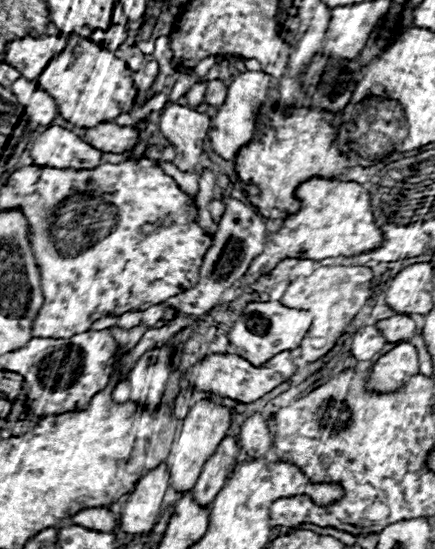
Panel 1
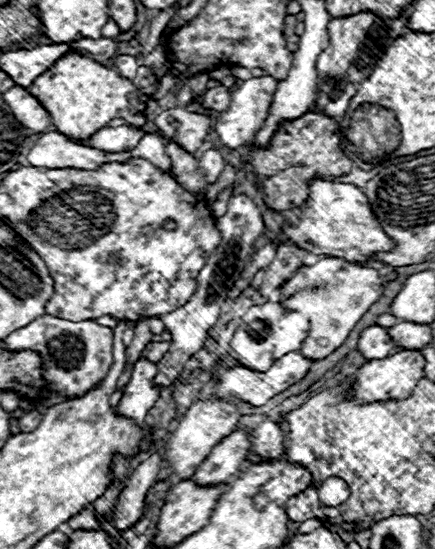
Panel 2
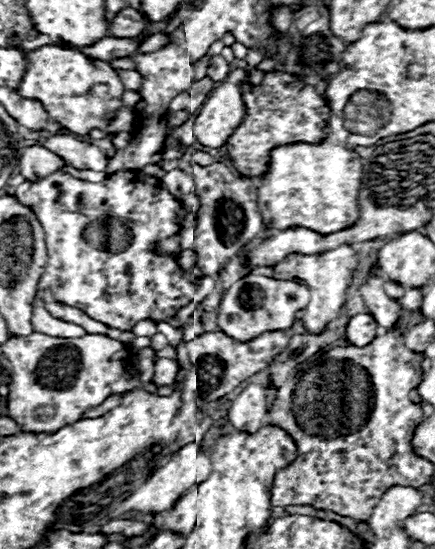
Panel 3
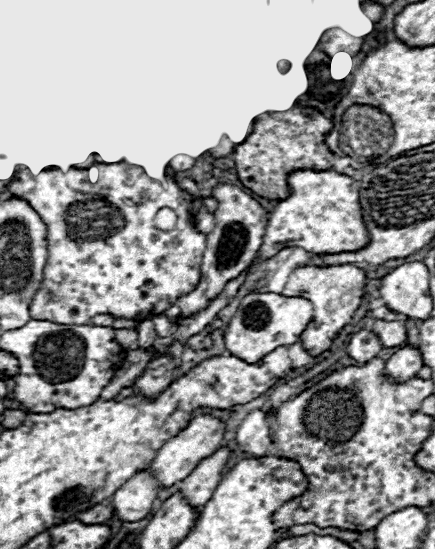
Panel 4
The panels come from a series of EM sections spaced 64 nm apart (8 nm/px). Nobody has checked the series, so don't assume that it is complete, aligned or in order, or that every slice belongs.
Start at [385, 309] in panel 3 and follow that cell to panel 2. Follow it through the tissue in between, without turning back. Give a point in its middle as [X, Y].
[411, 336]

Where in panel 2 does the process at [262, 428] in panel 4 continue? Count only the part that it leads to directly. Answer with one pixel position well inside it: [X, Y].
[269, 438]

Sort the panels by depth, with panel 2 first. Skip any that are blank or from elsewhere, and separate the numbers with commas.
2, 1, 4, 3

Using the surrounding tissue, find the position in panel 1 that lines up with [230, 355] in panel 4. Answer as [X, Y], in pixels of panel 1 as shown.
[230, 352]

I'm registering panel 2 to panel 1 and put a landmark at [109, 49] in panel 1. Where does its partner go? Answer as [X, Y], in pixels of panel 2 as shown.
[99, 57]

